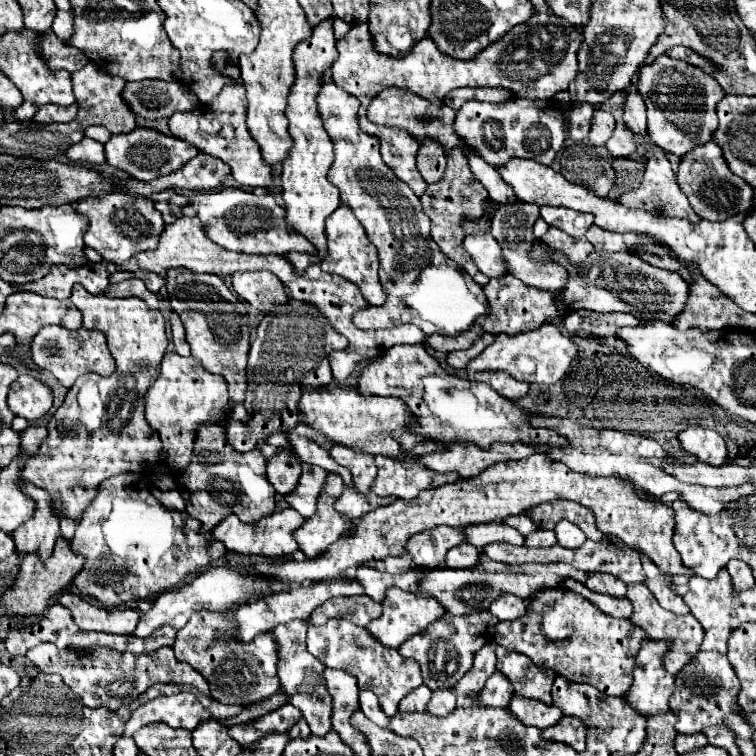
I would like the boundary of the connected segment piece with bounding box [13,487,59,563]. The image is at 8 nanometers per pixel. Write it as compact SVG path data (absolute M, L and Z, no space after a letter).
M27 487L31 499L35 499L35 515L15 531L13 539L17 551L23 555L35 553L43 563L51 557L55 541L59 537L59 519L51 513L51 497L37 487Z

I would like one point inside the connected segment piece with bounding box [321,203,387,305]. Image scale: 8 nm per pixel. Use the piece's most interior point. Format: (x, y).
(350, 254)

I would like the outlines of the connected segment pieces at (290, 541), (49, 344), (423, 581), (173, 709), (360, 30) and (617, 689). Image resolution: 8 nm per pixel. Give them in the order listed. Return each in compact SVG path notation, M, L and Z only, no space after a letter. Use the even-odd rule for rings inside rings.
M287 507L283 511L275 511L275 515L269 515L267 519L263 519L263 523L255 523L255 527L239 521L235 515L229 515L227 519L223 519L223 523L219 523L219 527L215 527L215 535L211 539L221 541L229 551L237 551L237 553L245 553L245 555L291 557L295 551L299 551L299 543L295 543L293 531L303 521L305 519L297 511L293 511L291 507ZM291 515L293 515L293 523L291 523Z
M49 325L43 327L33 343L31 343L31 355L37 367L49 371L57 381L61 381L67 389L75 383L75 379L87 371L99 373L99 375L109 375L115 369L115 363L111 359L107 339L99 331L89 331L89 329L77 329L71 331L63 325Z
M483 557L481 565L477 567L467 567L467 569L431 569L431 571L415 571L409 569L401 575L389 575L389 573L381 573L373 567L361 565L357 567L355 573L355 581L359 581L365 589L365 595L371 597L373 601L381 603L385 599L387 589L391 587L399 587L403 591L409 593L427 593L431 597L435 597L451 615L471 615L471 613L479 613L485 611L491 603L491 599L495 599L495 595L499 595L501 591L511 591L515 595L519 595L521 599L527 599L533 591L537 589L551 589L563 583L563 579L571 577L583 583L583 579L587 579L587 571L579 571L575 567L567 567L563 563L557 565L539 565L539 563L527 563L527 565L515 565L515 567L507 567L507 563L497 563L495 561ZM499 585L499 591L495 591Z
M177 693L171 697L157 697L137 707L125 725L125 735L133 735L145 725L167 723L173 729L193 731L201 721L209 719L209 711L201 707L193 693Z
M535 13L531 21L517 25L499 41L487 45L473 59L453 59L439 51L431 37L421 39L413 45L413 49L403 57L393 57L375 51L373 37L369 33L369 25L363 23L353 27L343 39L337 41L339 57L331 67L333 83L347 93L355 95L361 103L359 107L359 127L375 135L381 143L381 155L387 167L395 173L397 179L407 183L415 195L423 195L427 183L419 175L415 167L415 155L420 148L416 139L411 139L404 129L394 127L375 127L367 121L367 105L373 95L377 95L383 87L403 87L411 89L417 95L423 95L431 101L443 101L447 93L459 87L507 87L517 97L529 99L551 99L559 91L567 91L569 81L577 75L577 49L581 47L583 35L577 27L567 23L565 19L557 19L553 13Z
M581 597L581 616L575 614L575 627L573 627L573 635L571 637L561 639L561 641L551 641L551 639L547 639L541 633L539 627L541 627L539 623L536 625L522 625L519 619L515 621L499 621L497 627L495 627L495 643L505 647L505 649L519 651L519 653L531 657L533 663L537 663L537 667L553 669L555 673L559 673L559 675L563 675L567 679L575 679L579 683L591 683L593 687L597 687L605 695L623 697L627 693L627 689L631 687L631 681L633 681L633 667L635 667L637 651L639 651L639 647L645 641L643 629L635 627L629 619L613 619L613 617L609 617L607 613L599 611L593 603L589 603L583 597Z

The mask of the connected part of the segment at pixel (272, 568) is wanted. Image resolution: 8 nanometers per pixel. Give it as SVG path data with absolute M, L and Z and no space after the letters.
M531 455L519 463L497 463L485 469L475 479L461 479L453 485L441 485L435 489L421 491L415 499L405 501L397 499L391 505L379 507L367 513L351 533L351 539L335 543L331 551L319 555L313 561L287 561L267 565L267 575L283 579L283 583L309 583L309 581L331 581L339 577L347 567L357 567L365 561L385 559L387 555L401 555L407 539L419 531L427 531L439 525L465 527L469 523L489 523L503 521L509 515L525 513L529 507L555 499L573 499L583 503L595 513L597 527L603 533L613 533L623 539L629 547L647 555L661 573L665 575L693 575L691 567L683 567L675 547L675 511L665 503L653 499L643 489L637 489L633 483L621 479L619 475L597 477L587 473L575 473L559 461L551 461L545 455Z

